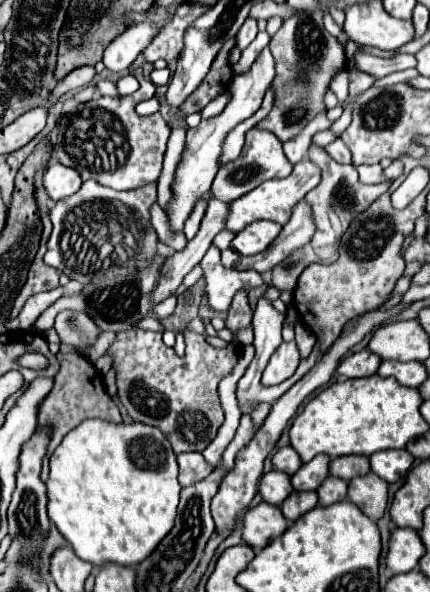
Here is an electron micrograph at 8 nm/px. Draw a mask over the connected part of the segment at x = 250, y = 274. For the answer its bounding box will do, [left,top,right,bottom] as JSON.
[201,247,263,311]

